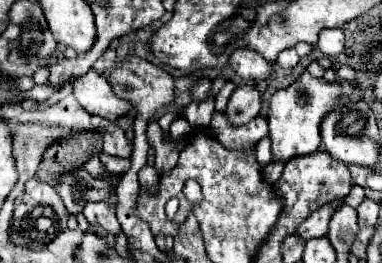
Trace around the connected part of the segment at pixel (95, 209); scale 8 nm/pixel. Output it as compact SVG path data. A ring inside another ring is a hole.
M88 202L84 206L82 214L88 218L90 224L98 222L106 232L120 232L120 222L116 218L116 210L108 202Z

